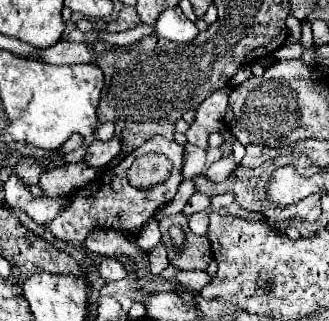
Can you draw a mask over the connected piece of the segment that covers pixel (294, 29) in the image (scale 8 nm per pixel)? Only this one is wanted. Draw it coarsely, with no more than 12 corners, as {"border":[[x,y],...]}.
{"border":[[294,16],[286,20],[288,40],[298,42],[302,34],[302,22]]}

